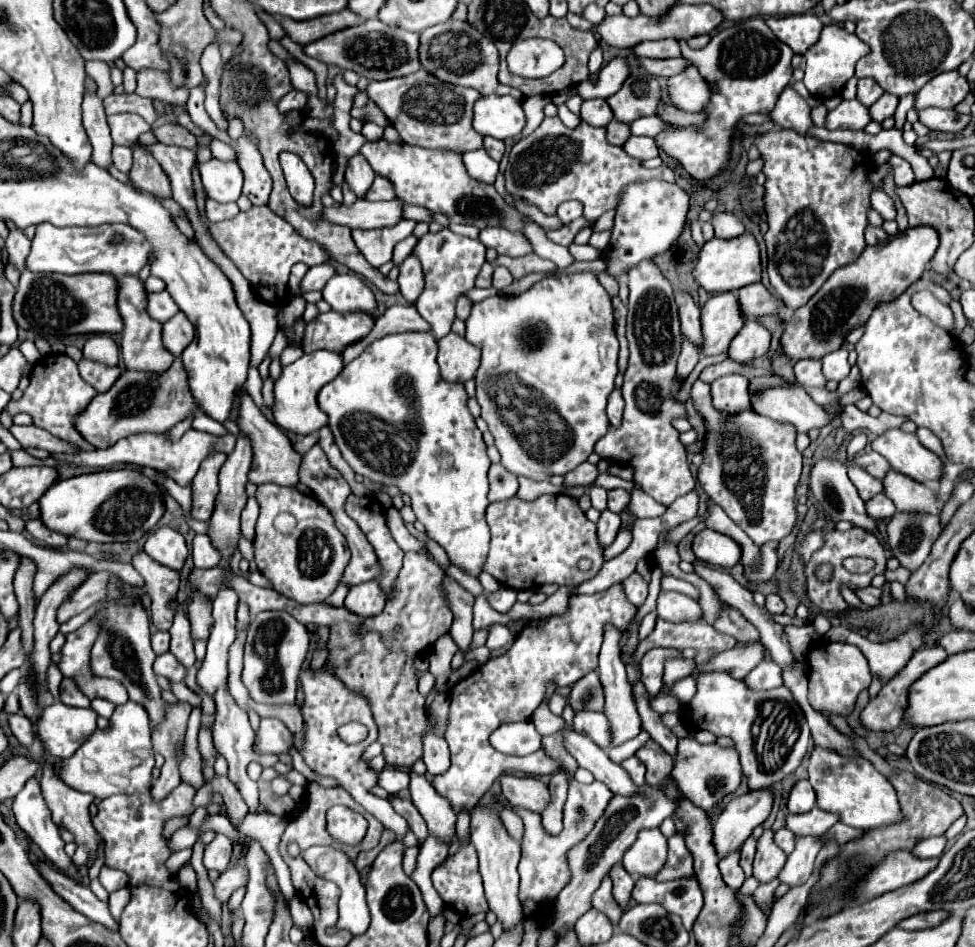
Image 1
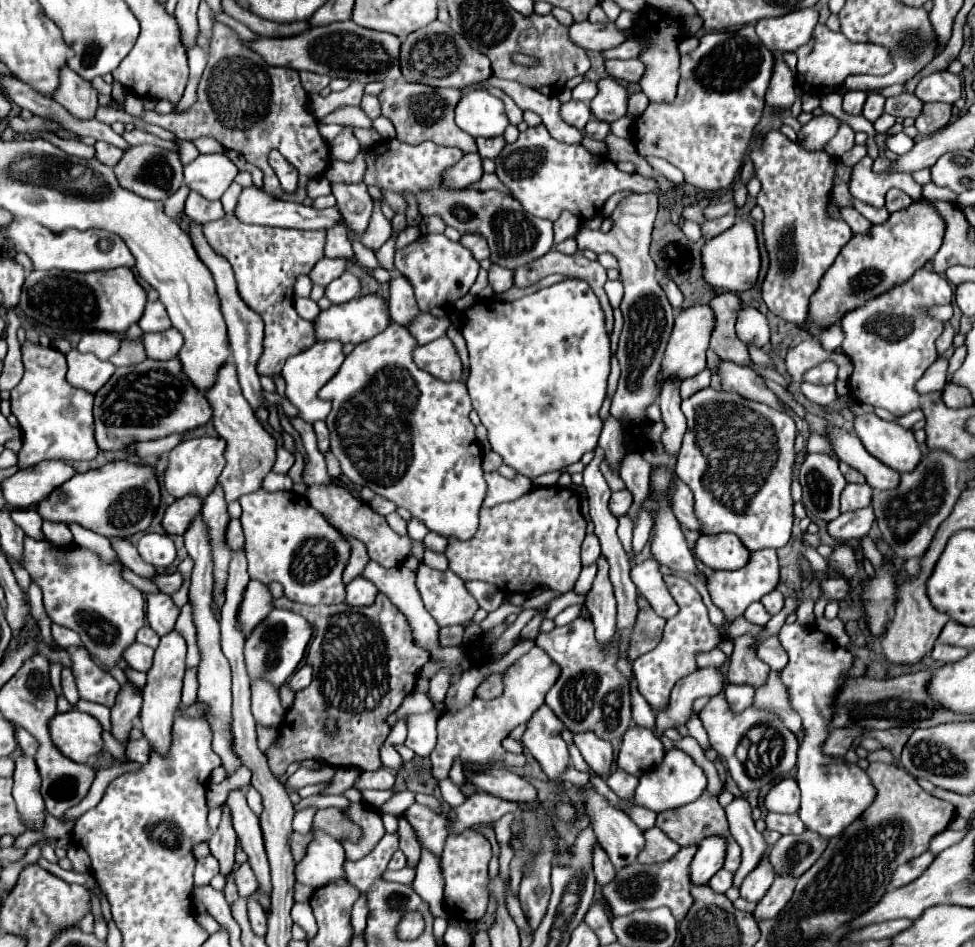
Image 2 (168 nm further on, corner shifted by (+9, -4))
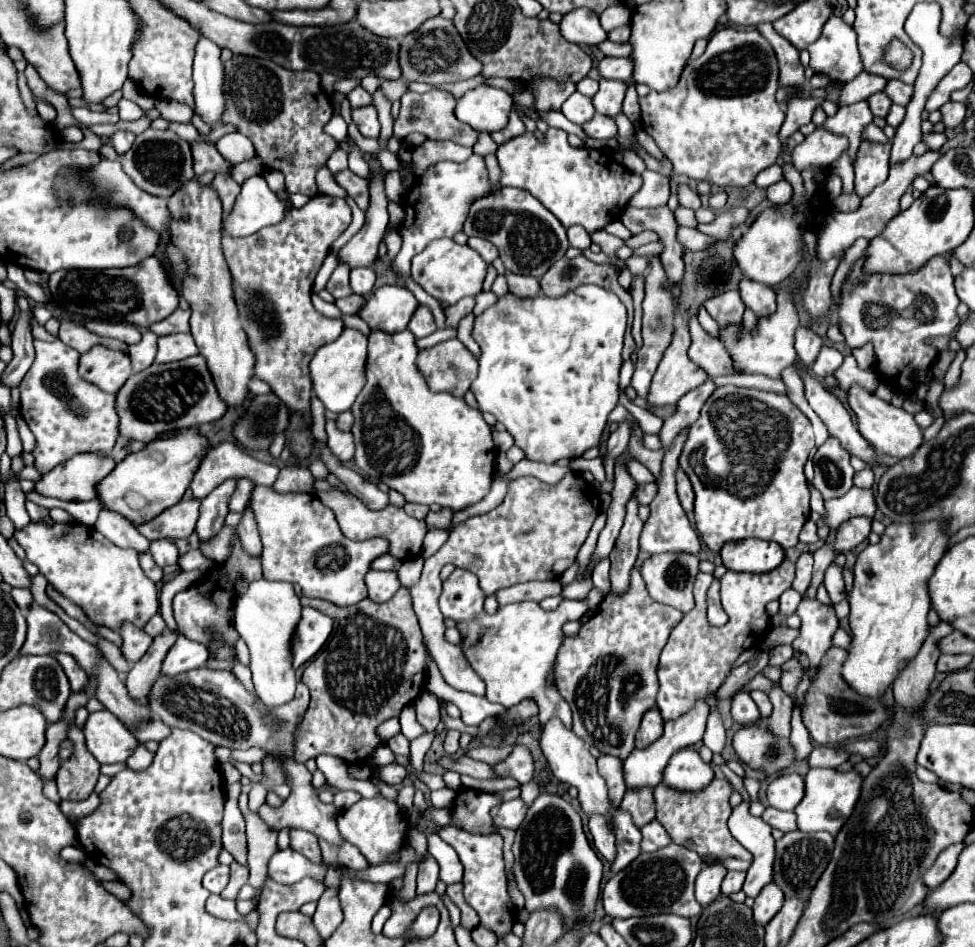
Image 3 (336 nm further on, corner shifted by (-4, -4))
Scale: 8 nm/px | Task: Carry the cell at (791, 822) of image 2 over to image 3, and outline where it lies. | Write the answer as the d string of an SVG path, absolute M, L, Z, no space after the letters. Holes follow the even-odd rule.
M767 807L761 815L761 819L765 823L769 823L771 827L775 829L781 829L781 831L795 831L797 825L795 825L795 813L793 811L779 811L779 809L773 809L773 807Z

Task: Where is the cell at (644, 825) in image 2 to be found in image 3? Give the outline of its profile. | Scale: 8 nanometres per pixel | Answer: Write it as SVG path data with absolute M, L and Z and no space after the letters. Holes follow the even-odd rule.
M629 789L621 801L621 809L633 817L637 827L647 825L655 819L653 789Z

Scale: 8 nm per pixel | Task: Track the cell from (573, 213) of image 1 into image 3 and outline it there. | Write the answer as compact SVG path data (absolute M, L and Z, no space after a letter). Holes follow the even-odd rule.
M573 225L567 229L567 237L569 237L569 243L577 249L587 249L591 245L591 239L589 239L589 233L581 227L581 225Z

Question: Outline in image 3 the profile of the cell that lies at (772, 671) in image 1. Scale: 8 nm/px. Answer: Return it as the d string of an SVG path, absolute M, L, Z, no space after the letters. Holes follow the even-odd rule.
M737 693L737 695L733 697L731 717L733 717L733 721L739 723L741 727L753 725L753 723L759 719L759 709L757 709L755 701L749 697L749 693Z

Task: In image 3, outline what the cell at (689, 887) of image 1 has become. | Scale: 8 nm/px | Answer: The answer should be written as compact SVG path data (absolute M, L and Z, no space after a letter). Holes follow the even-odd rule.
M675 843L657 849L653 853L641 853L627 869L615 873L603 889L603 905L609 917L643 917L659 913L675 913L681 917L701 915L701 905L695 901L693 887L695 879L703 867L697 853L679 847Z

